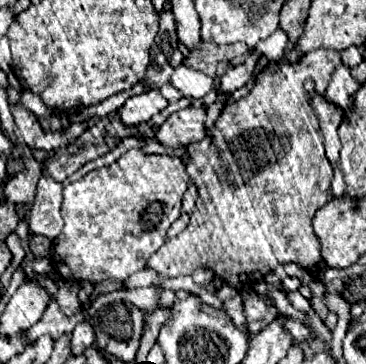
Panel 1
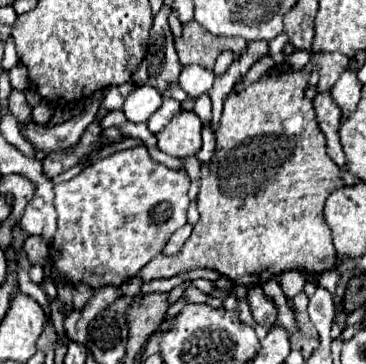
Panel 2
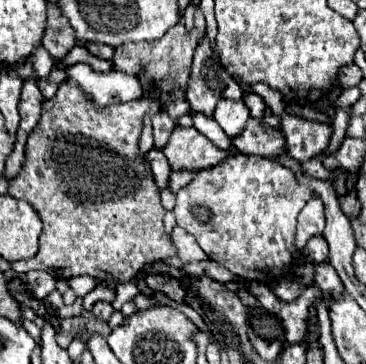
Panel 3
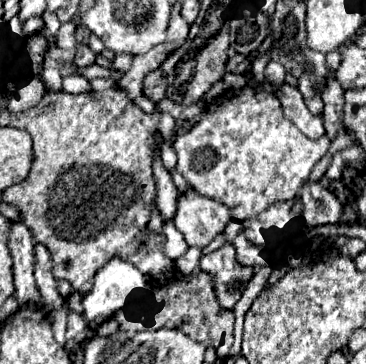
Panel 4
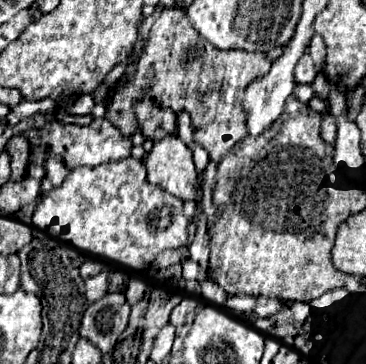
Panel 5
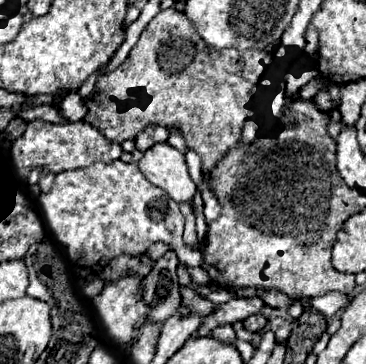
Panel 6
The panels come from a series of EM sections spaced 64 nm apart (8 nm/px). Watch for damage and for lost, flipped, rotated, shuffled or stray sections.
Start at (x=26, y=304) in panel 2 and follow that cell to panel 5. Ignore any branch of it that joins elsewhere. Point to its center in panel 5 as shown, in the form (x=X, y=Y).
(x=13, y=321)

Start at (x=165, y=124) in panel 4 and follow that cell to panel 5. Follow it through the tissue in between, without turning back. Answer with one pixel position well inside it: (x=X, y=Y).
(x=192, y=271)

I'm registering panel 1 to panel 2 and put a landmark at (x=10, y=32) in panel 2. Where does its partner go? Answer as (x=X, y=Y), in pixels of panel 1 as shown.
(x=5, y=40)

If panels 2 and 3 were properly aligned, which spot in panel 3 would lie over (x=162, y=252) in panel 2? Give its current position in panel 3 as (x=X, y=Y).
(x=204, y=252)

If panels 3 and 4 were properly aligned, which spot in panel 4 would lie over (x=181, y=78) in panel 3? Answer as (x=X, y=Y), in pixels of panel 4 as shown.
(x=198, y=292)

